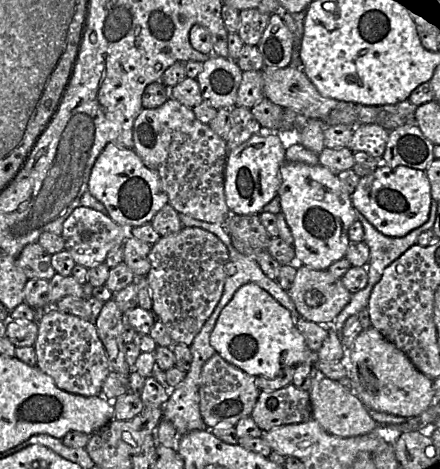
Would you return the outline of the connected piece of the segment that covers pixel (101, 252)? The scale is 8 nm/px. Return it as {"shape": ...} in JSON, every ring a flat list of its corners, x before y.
{"shape":[[79,206,66,218,62,226,62,238,75,264,87,269,105,262,108,252,116,245,123,245,127,238,126,228,115,223,107,214]]}

